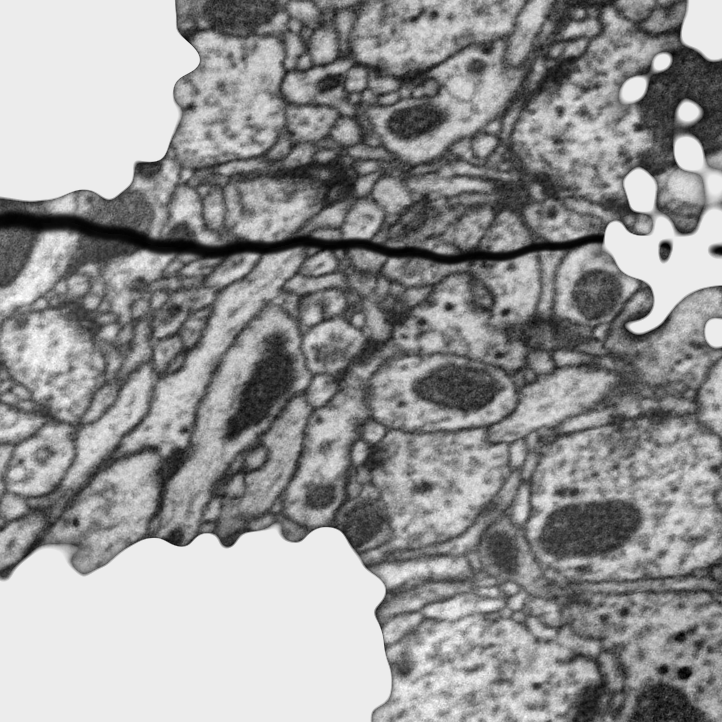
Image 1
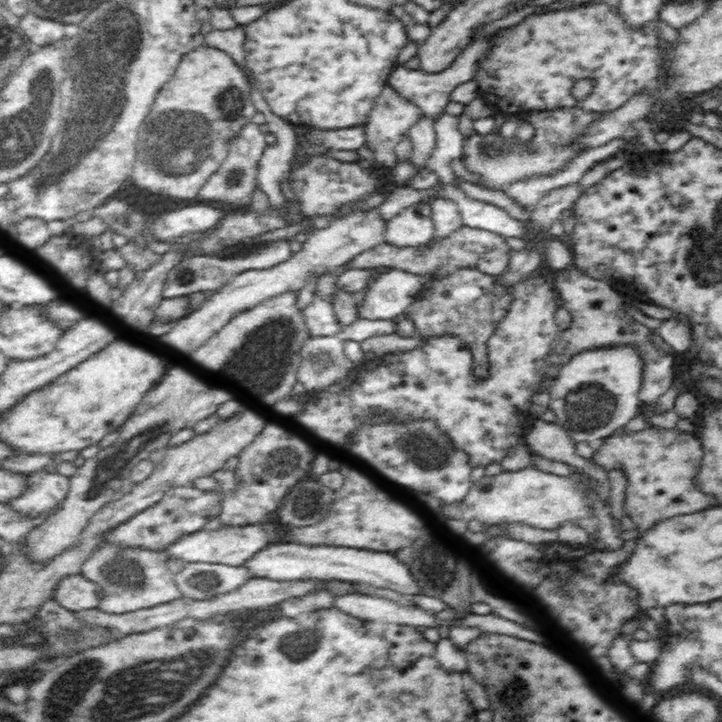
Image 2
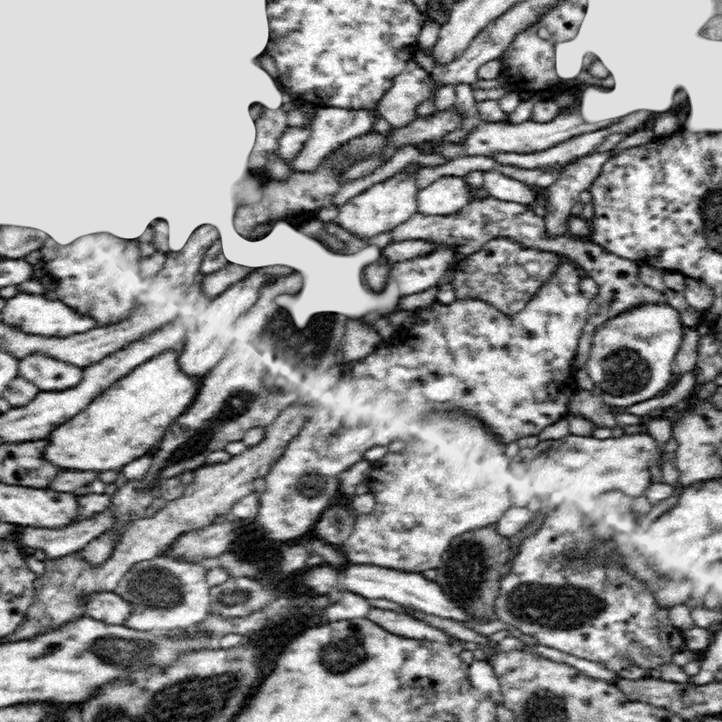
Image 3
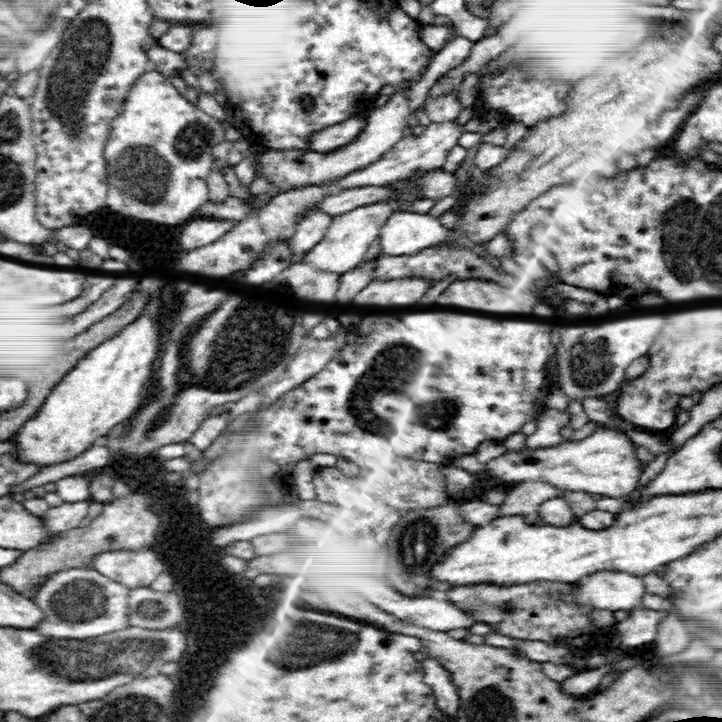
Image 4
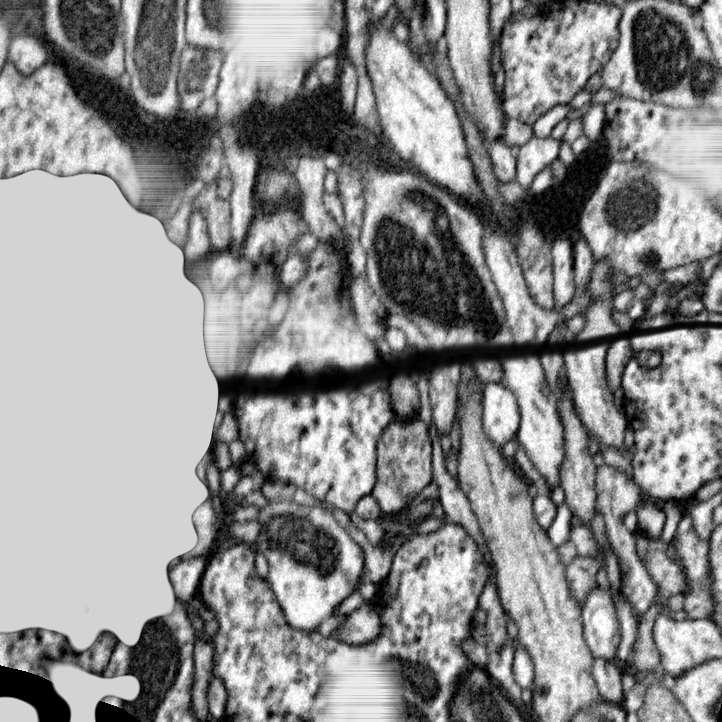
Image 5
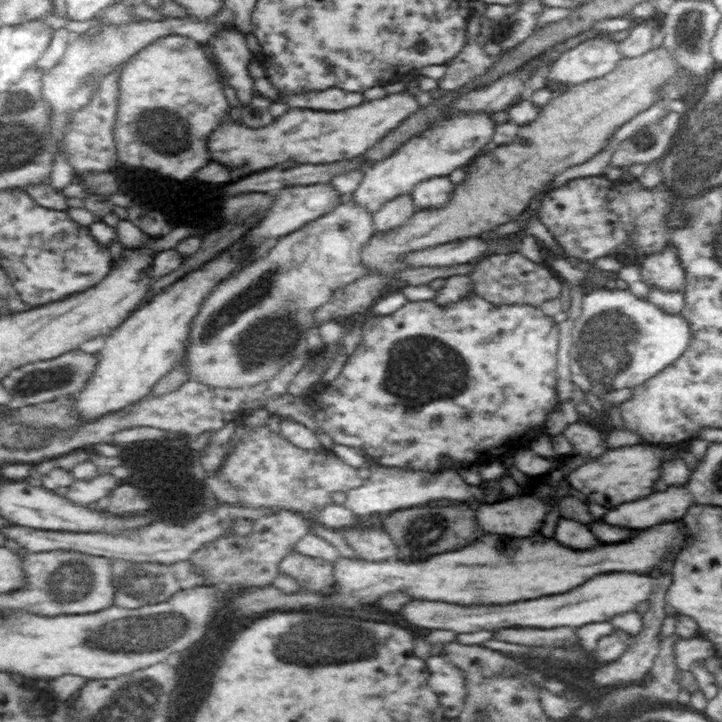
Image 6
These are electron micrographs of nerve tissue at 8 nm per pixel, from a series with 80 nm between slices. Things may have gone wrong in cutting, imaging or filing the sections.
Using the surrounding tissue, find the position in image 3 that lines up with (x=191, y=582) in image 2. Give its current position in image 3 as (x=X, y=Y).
(x=231, y=598)

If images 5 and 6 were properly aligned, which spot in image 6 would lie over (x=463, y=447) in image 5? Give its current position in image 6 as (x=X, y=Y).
(x=476, y=225)

